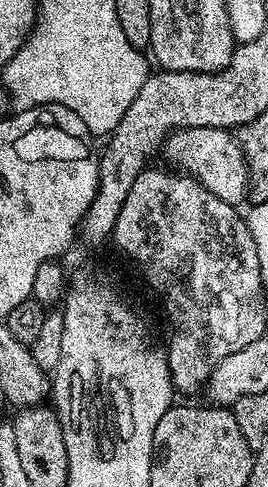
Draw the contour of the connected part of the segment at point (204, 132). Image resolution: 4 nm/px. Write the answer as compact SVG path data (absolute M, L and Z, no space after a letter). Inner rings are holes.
M178 127L169 134L164 141L162 155L169 159L175 170L191 175L201 183L214 197L233 205L240 205L243 199L247 200L250 195L248 185L248 159L244 156L243 146L231 130L222 127Z

